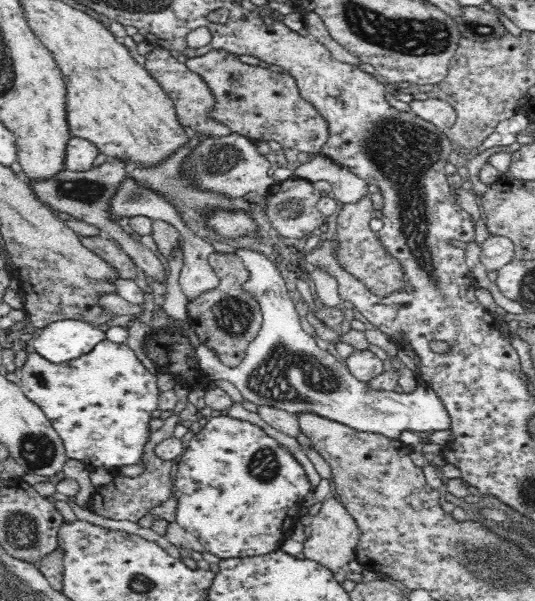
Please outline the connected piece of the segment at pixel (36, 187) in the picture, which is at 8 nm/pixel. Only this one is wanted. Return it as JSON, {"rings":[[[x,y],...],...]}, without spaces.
{"rings":[[[112,158],[88,171],[77,172],[65,169],[56,173],[56,175],[52,175],[52,179],[44,179],[44,181],[32,179],[32,192],[44,205],[47,203],[48,207],[54,210],[59,210],[66,215],[98,227],[104,236],[106,235],[114,240],[122,248],[122,251],[133,259],[148,282],[156,280],[165,284],[167,282],[166,269],[162,266],[158,257],[140,241],[133,239],[117,222],[113,222],[114,217],[111,214],[110,207],[111,199],[118,191],[124,177],[126,177],[126,164],[127,161],[123,161],[123,159]]]}

